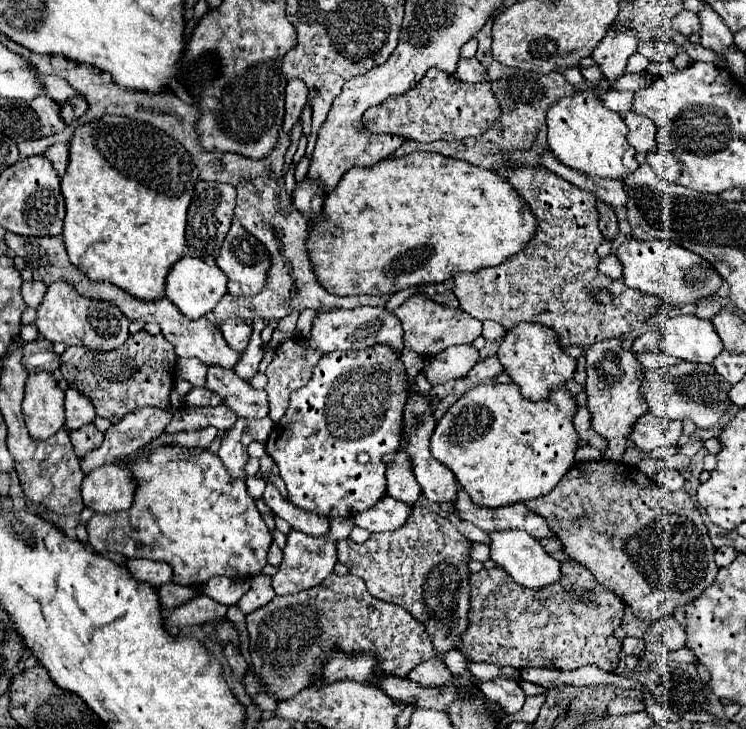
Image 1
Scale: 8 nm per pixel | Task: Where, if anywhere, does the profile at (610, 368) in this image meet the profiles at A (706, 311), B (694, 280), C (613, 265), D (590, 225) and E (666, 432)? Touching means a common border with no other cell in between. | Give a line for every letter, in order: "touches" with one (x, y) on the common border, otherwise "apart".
A: apart
B: apart
C: apart
D: touches (603, 339)
E: touches (633, 426)

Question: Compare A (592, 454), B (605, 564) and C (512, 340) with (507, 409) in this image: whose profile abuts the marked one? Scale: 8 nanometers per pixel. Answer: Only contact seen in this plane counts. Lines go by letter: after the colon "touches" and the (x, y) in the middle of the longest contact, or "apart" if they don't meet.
A: touches (575, 452)
B: touches (554, 486)
C: touches (532, 400)

